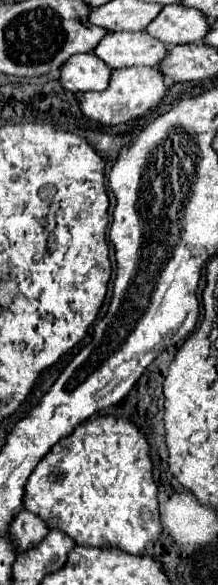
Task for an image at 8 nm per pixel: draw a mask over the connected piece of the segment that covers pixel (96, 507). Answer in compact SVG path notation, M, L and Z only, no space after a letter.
M94 417L60 439L32 471L24 509L40 515L50 529L62 529L76 545L120 547L144 555L162 533L150 445L126 417Z

